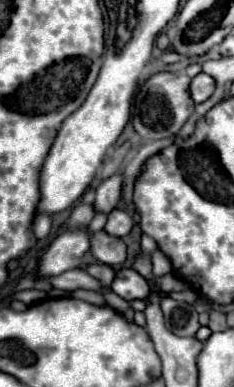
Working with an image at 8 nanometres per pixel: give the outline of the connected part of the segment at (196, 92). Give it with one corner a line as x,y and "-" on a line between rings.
199,73
197,77
193,77
193,81
191,81
191,97
193,97
193,101
195,103
203,103
203,101
207,101
211,95
213,95
213,91
215,91
215,79
211,77
211,75
207,75
207,73

